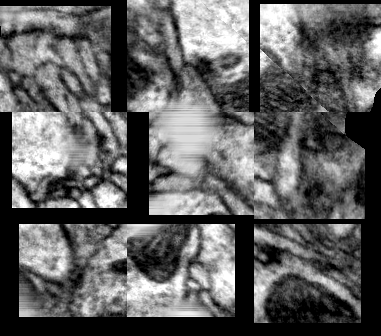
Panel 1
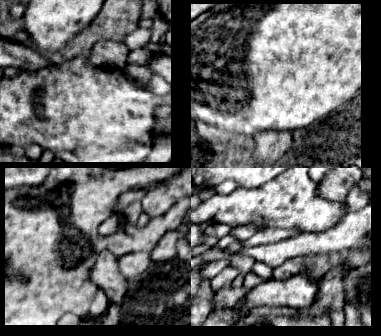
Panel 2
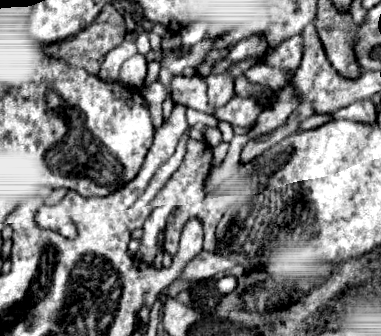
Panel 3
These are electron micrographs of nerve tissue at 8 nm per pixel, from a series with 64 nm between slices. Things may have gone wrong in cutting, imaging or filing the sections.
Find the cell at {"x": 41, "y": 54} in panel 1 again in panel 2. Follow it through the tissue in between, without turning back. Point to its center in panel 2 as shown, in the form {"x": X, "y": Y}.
{"x": 339, "y": 182}

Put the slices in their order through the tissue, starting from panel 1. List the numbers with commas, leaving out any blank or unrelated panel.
1, 3, 2

